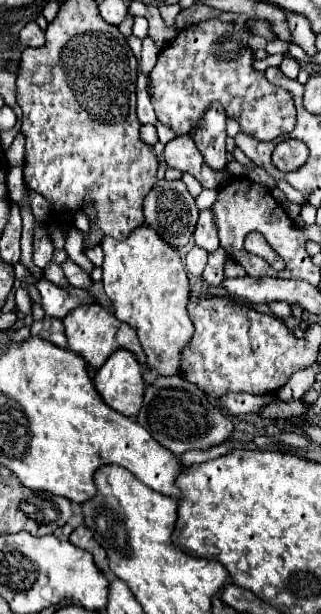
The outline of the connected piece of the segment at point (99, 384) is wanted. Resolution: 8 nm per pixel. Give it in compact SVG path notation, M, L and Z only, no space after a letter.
M120 349L108 357L108 361L98 369L94 385L106 405L120 411L126 417L136 417L144 399L144 377L142 367L134 353Z

